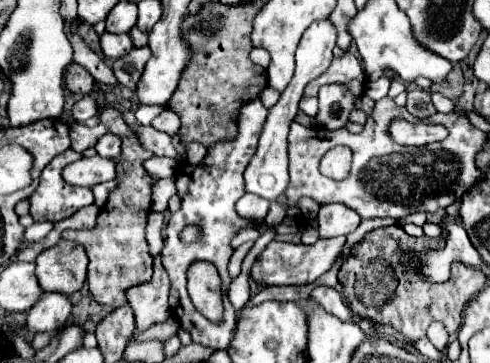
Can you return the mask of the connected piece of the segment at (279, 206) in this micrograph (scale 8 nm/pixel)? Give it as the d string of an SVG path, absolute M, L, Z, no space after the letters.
M272 199L270 201L270 213L266 215L266 225L272 225L272 227L276 227L278 223L282 223L282 219L286 217L286 211L288 211L288 207L284 205L284 203L278 203L276 199Z

